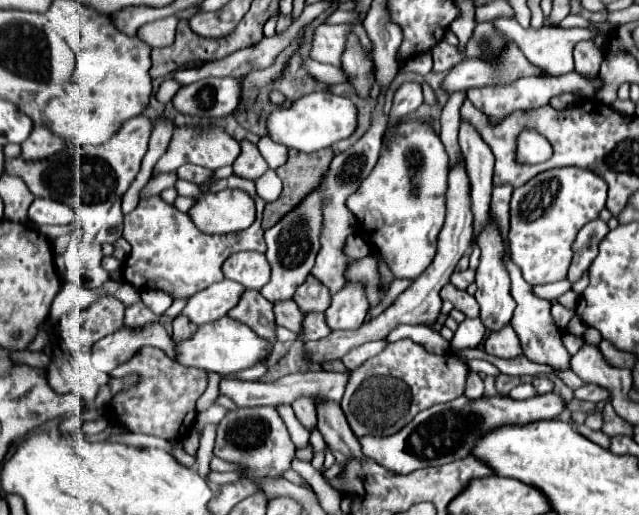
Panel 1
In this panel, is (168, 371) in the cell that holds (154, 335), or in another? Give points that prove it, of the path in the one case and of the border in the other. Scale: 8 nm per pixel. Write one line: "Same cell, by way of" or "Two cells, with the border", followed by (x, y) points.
Two cells, with the border (113, 371), (117, 366), (124, 364), (129, 358), (138, 353), (143, 346), (160, 348), (168, 354), (172, 361), (177, 360)

